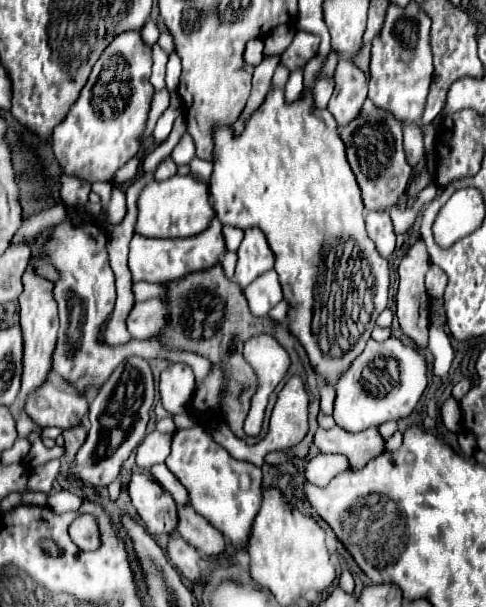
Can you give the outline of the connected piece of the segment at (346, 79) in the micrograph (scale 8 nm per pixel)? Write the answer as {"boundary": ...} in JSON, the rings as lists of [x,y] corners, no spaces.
{"boundary":[[[347,58],[339,60],[335,70],[335,92],[327,104],[327,110],[337,120],[339,128],[353,122],[367,98],[367,76]]]}

